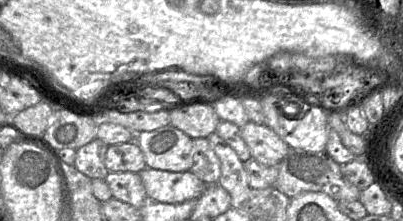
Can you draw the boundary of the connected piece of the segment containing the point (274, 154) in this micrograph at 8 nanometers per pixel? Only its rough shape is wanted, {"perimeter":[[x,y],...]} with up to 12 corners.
{"perimeter":[[265,124],[240,133],[252,158],[277,166],[290,148]]}

